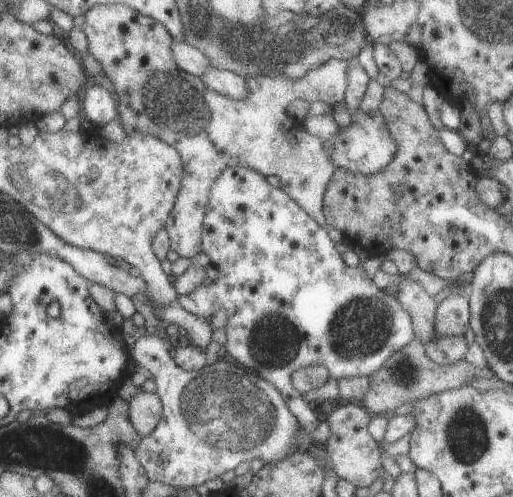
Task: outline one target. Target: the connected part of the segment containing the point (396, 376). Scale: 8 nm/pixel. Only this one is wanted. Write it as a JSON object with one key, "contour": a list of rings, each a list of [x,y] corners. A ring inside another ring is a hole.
{"contour":[[[412,338],[412,341],[380,364],[376,377],[376,380],[371,383],[372,386],[369,387],[369,396],[364,399],[364,404],[374,414],[388,415],[404,403],[415,403],[421,396],[431,396],[444,390],[459,388],[476,378],[492,379],[496,375],[489,367],[475,367],[465,359],[450,365],[434,363],[426,355],[424,342],[421,339]]]}

